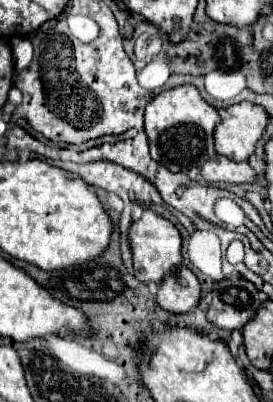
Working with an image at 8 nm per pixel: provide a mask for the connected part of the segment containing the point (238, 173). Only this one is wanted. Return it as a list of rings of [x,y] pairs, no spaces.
[[[212,157],[202,165],[202,179],[210,185],[218,183],[244,183],[246,179],[252,179],[256,173],[248,165],[248,161],[232,161],[224,157]]]

